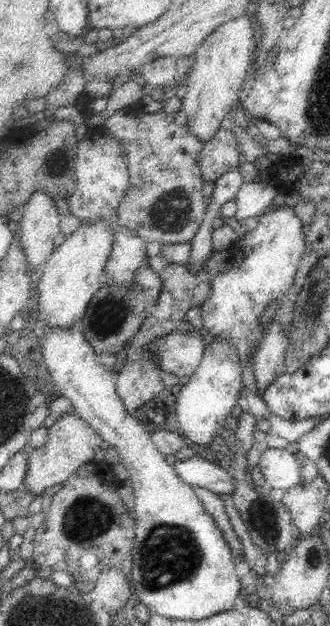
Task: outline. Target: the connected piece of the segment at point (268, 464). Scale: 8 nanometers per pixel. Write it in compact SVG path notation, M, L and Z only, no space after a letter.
M268 447L259 461L266 489L278 494L301 483L301 465L286 449Z

